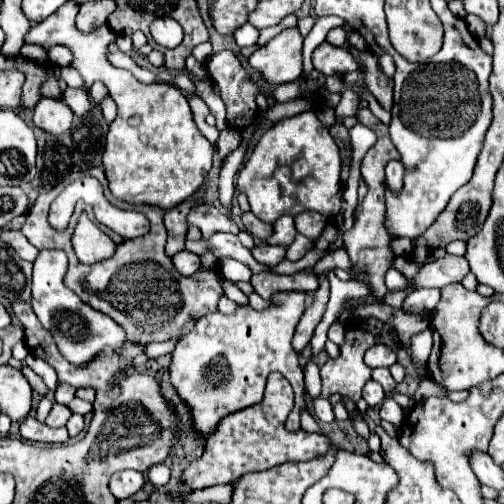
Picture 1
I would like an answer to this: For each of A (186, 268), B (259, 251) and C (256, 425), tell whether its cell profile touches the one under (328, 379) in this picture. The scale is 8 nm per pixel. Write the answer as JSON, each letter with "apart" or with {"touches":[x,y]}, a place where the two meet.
{"A":"apart","B":"apart","C":"apart"}

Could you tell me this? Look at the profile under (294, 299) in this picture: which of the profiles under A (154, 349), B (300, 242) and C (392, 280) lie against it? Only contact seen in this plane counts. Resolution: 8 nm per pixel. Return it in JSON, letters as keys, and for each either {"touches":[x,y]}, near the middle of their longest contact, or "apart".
{"A":{"touches":[174,346]},"B":"apart","C":"apart"}

